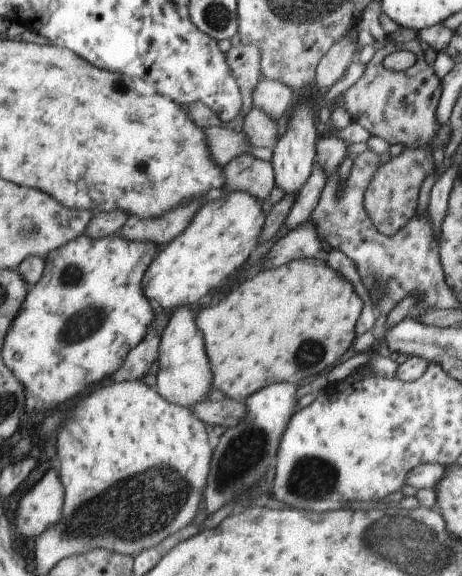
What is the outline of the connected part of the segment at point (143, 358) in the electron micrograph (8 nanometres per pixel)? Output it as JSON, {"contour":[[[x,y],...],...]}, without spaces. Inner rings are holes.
{"contour":[[[154,329],[148,330],[142,342],[130,351],[128,357],[124,359],[122,367],[110,378],[114,382],[142,381],[149,373],[148,371],[150,371],[154,361],[158,360],[160,339],[160,333],[157,333]]]}

